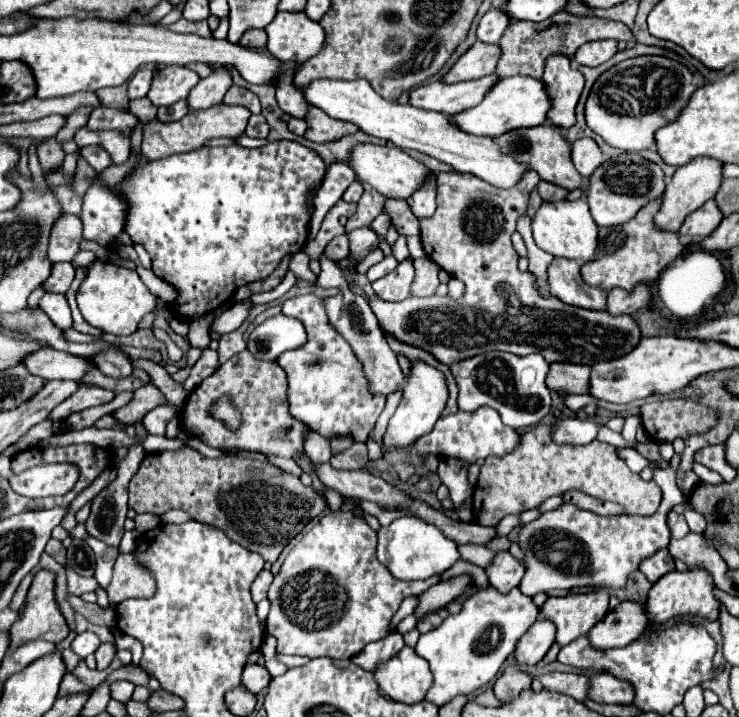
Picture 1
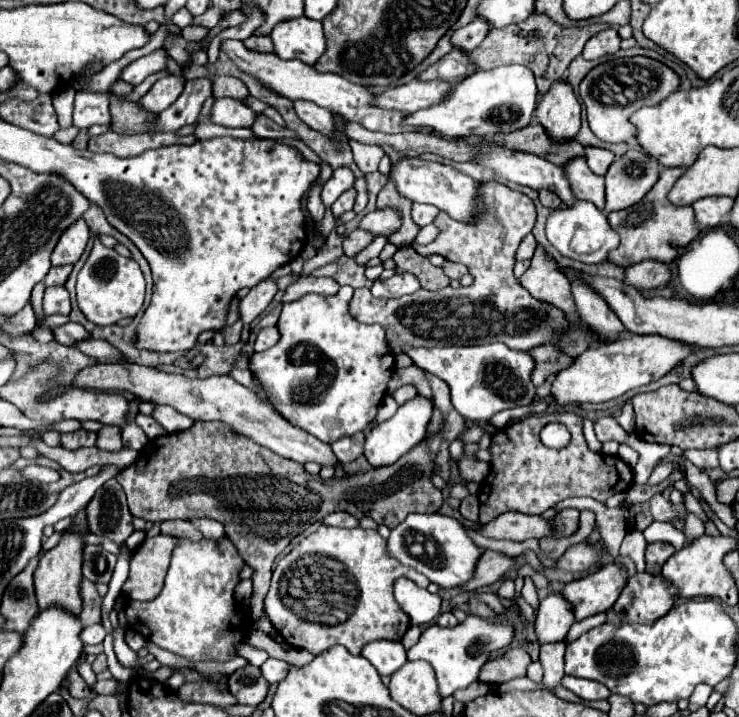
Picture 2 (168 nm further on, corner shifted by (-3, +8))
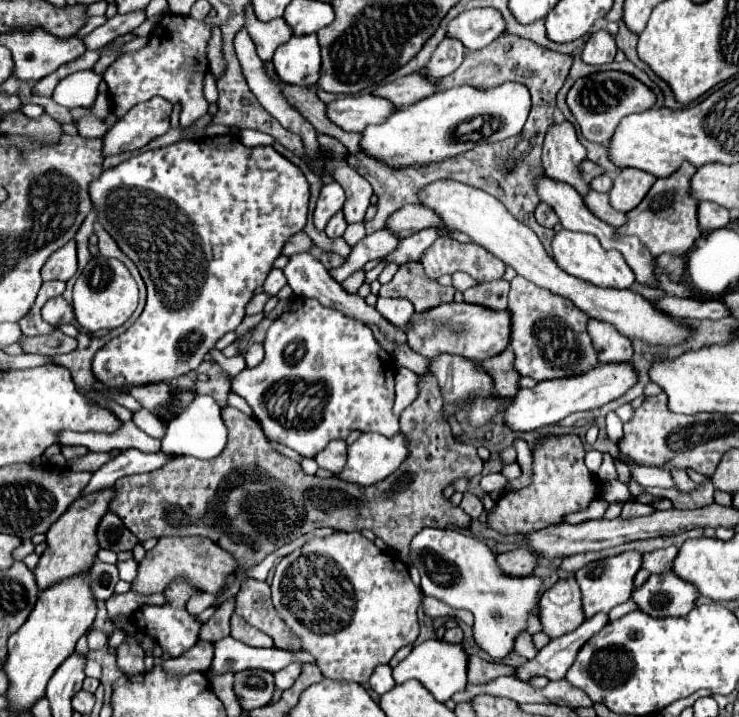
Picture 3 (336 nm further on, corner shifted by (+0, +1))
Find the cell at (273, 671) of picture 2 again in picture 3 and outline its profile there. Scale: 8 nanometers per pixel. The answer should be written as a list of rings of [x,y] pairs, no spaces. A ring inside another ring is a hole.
[[[290,663],[288,667],[280,669],[274,673],[274,679],[276,679],[276,689],[284,691],[288,687],[292,687],[292,683],[298,679],[300,675],[300,663]]]

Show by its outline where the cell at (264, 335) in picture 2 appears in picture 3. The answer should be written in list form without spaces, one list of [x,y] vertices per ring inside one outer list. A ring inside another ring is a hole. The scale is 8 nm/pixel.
[[[254,343],[254,345],[248,347],[244,357],[246,357],[246,365],[248,367],[256,367],[264,359],[264,347],[260,343]]]

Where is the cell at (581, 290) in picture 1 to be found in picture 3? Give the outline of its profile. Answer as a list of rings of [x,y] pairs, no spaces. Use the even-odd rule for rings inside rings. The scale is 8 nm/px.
[[[590,319],[588,333],[592,337],[594,349],[598,351],[600,363],[630,363],[632,343],[628,337],[620,335],[612,325]]]

